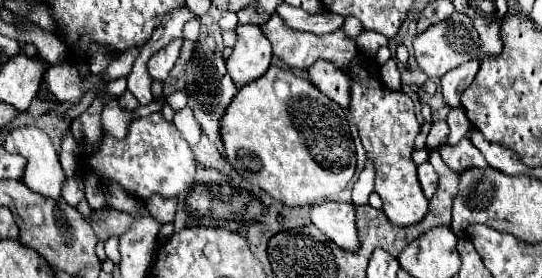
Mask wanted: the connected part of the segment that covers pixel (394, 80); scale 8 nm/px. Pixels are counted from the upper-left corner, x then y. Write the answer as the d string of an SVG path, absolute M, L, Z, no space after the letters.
M390 58L380 70L381 80L391 90L401 89L401 73L398 64Z

